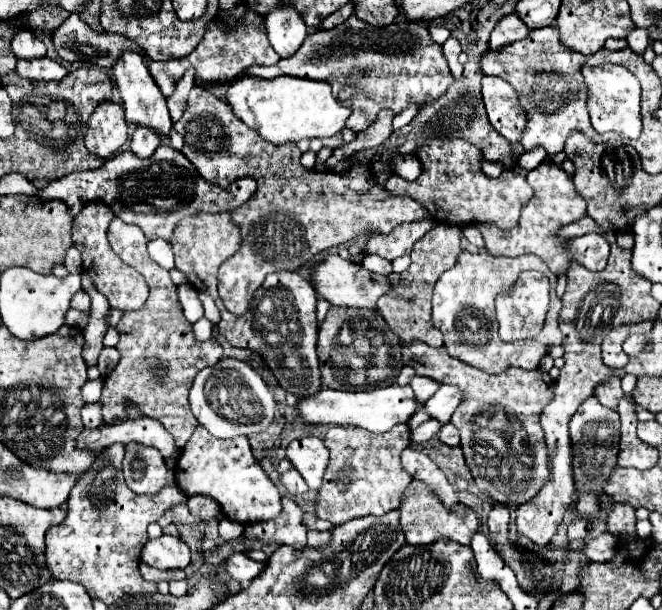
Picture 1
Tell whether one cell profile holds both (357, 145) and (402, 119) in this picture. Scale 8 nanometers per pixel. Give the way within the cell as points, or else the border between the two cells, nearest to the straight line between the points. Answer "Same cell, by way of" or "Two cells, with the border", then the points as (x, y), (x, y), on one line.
Two cells, with the border (394, 132), (393, 119), (395, 118), (395, 114)

